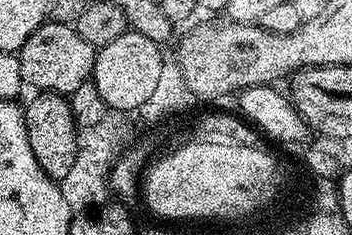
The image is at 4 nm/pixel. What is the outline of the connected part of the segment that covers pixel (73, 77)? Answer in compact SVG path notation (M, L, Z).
M45 22L30 34L30 38L26 38L18 55L22 78L29 89L71 94L82 86L82 82L93 79L97 49L92 48L73 25Z

